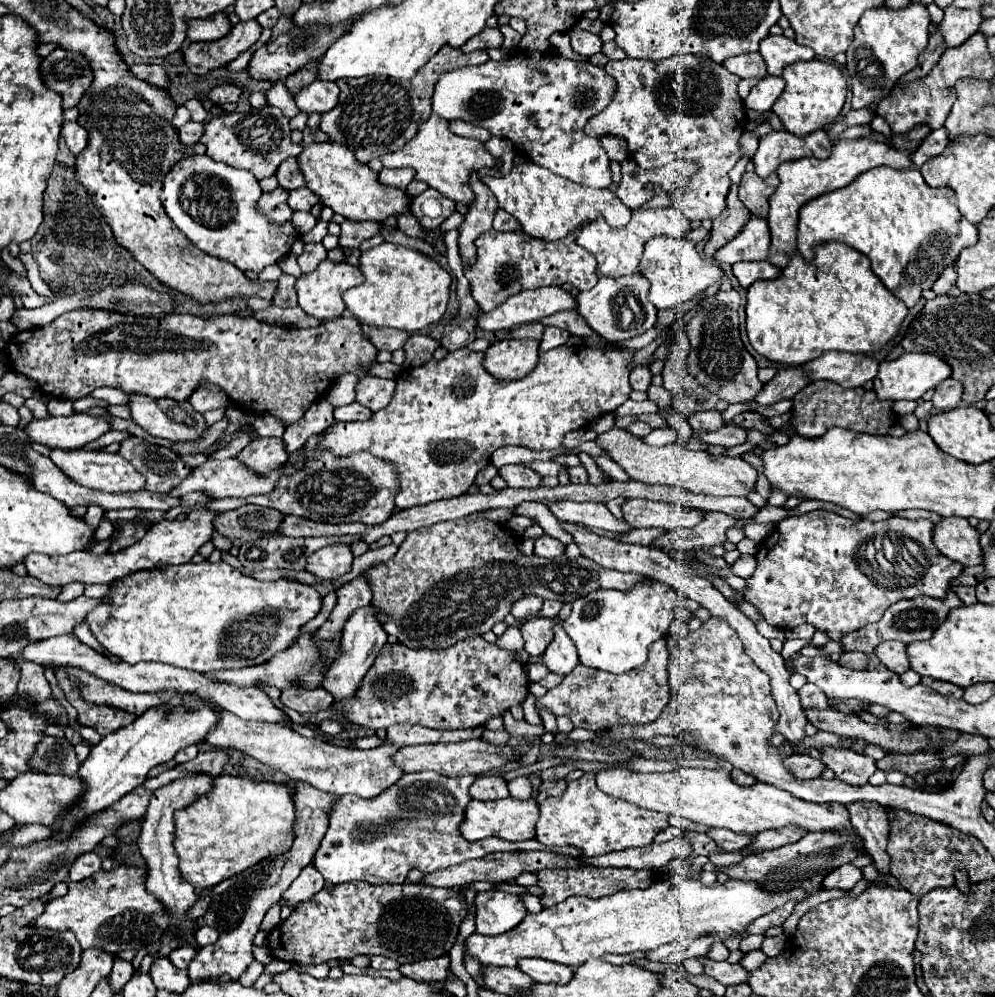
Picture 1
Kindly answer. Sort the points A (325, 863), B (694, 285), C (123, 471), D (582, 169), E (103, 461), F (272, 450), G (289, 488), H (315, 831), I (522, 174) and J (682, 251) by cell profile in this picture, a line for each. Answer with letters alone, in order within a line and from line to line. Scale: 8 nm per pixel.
A
B J
C E
D
F
G
H
I

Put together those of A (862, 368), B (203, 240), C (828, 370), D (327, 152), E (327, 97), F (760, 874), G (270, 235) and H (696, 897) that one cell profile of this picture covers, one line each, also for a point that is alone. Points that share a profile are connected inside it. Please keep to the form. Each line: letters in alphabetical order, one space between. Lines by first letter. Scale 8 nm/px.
A C
B G
D
E
F
H

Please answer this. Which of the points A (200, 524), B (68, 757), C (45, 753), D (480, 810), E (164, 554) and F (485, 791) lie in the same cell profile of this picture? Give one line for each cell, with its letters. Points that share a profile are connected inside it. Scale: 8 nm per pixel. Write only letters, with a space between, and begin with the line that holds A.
A E
B C
D
F

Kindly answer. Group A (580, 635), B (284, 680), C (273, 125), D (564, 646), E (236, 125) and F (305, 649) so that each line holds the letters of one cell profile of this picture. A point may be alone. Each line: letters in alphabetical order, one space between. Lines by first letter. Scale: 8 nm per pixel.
A
B F
C E
D

